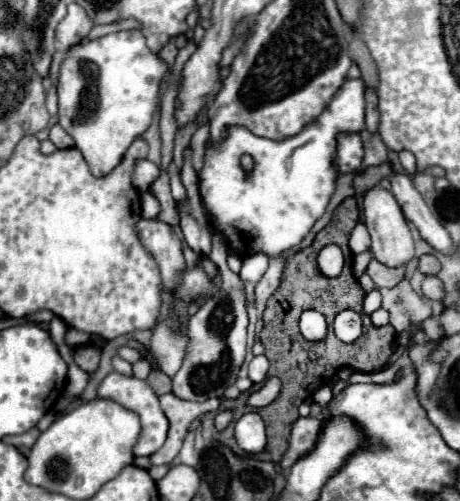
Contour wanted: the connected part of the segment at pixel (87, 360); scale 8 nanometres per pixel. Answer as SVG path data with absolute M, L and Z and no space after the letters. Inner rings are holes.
M82 345L74 351L75 363L87 373L93 373L97 370L102 351L96 345Z

